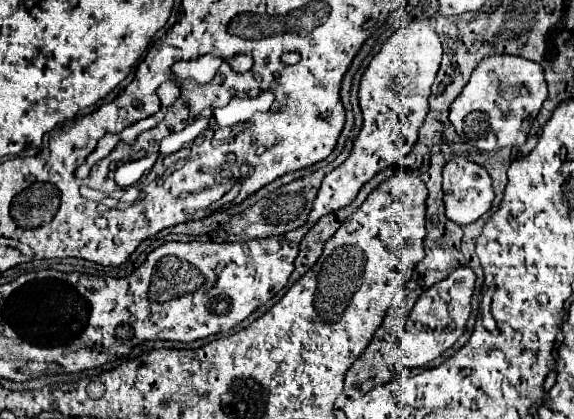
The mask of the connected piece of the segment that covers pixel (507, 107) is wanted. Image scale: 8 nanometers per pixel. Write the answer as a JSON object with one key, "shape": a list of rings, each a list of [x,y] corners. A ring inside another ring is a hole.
{"shape":[[[494,55],[472,71],[470,81],[449,108],[449,120],[462,141],[476,149],[500,149],[524,145],[532,121],[536,119],[544,99],[548,97],[544,71],[538,63],[514,57]]]}

